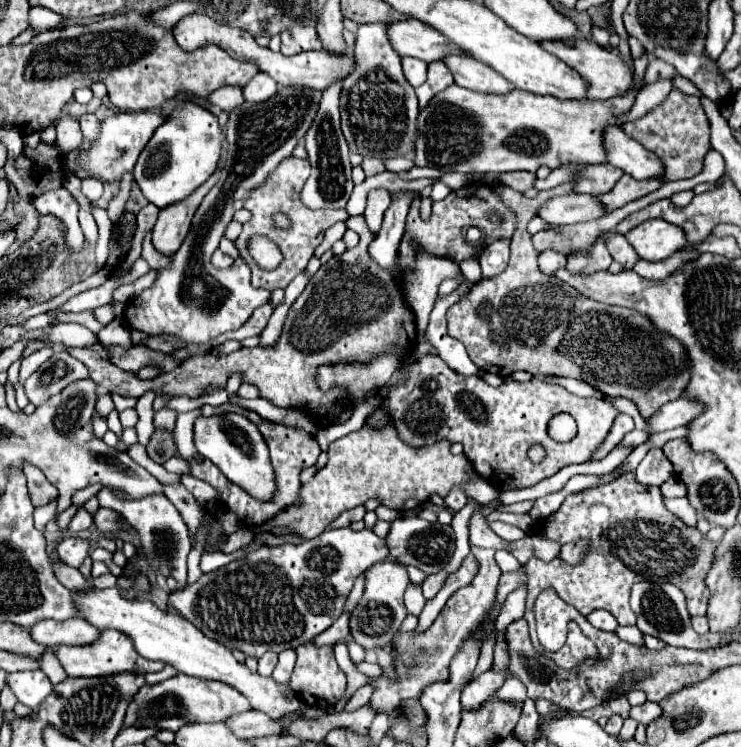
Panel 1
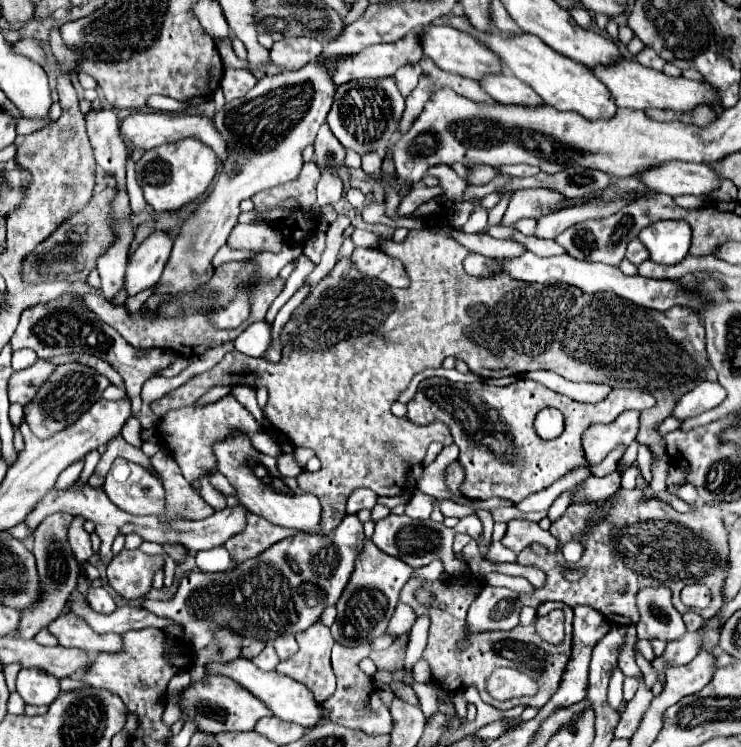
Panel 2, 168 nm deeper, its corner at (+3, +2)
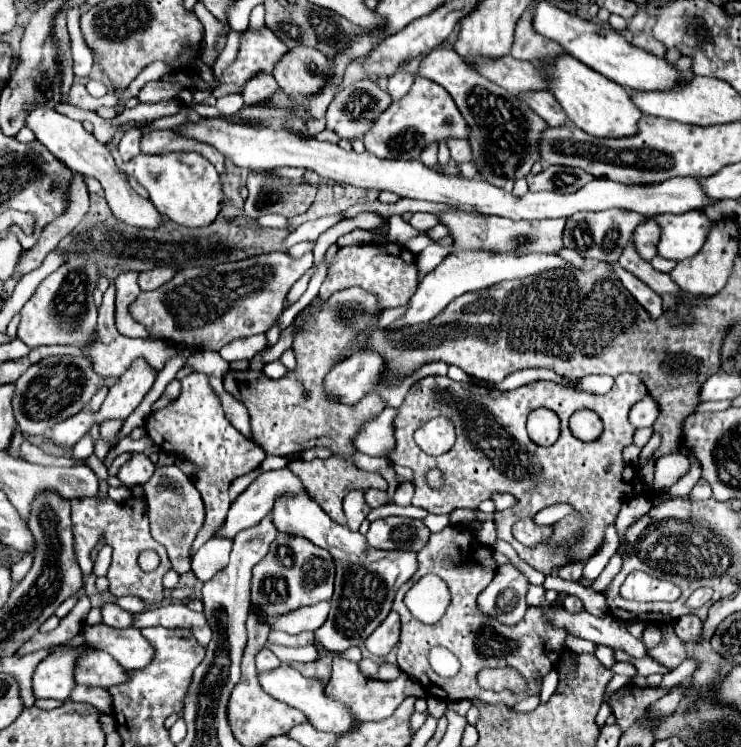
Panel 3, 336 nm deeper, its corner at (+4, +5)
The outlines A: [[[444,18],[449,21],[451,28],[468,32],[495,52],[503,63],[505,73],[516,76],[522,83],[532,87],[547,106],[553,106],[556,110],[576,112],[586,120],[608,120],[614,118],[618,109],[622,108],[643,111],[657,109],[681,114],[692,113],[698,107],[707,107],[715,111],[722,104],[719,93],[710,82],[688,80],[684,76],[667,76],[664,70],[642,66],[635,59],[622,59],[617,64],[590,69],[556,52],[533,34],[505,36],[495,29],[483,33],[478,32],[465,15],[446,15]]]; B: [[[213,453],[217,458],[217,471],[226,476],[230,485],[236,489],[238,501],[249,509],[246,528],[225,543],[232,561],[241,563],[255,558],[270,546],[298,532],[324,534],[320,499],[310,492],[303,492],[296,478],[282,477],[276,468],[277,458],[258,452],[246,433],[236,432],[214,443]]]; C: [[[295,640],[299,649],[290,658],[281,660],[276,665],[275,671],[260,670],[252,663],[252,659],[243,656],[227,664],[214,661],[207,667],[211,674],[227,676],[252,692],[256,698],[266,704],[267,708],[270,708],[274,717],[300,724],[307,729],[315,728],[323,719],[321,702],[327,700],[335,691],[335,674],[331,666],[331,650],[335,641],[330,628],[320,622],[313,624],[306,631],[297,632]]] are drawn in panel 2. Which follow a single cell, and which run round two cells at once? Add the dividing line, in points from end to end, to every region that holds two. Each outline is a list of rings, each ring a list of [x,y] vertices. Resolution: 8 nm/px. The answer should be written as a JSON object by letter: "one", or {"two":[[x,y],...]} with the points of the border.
{"A":{"two":[[591,69],[610,92],[618,108]]},"B":{"two":[[249,513],[256,513],[278,526],[293,528],[297,532]]},"C":{"two":[[275,671],[301,681],[319,704]]}}

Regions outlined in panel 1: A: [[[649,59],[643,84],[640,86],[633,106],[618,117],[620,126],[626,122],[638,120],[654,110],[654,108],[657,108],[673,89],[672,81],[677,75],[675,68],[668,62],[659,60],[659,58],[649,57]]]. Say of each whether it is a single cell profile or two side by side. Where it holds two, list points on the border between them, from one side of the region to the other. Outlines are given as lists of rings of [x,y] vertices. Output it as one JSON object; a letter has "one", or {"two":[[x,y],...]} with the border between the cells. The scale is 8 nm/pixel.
{"A":{"two":[[671,81],[668,78],[659,78],[653,83],[643,83]]}}

